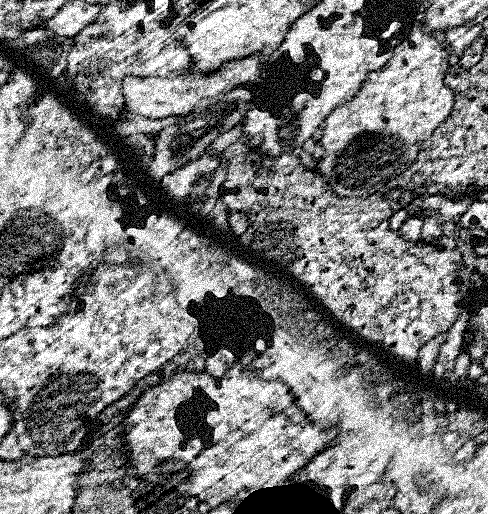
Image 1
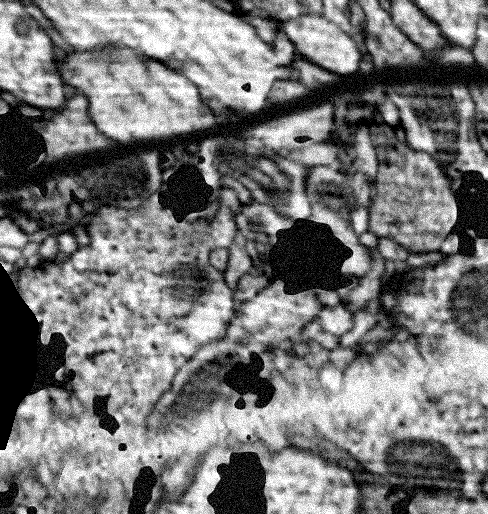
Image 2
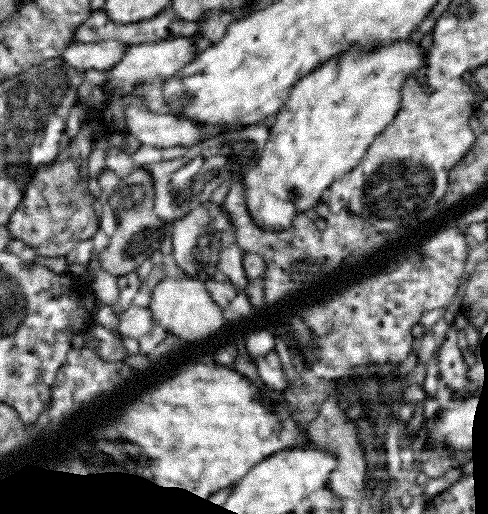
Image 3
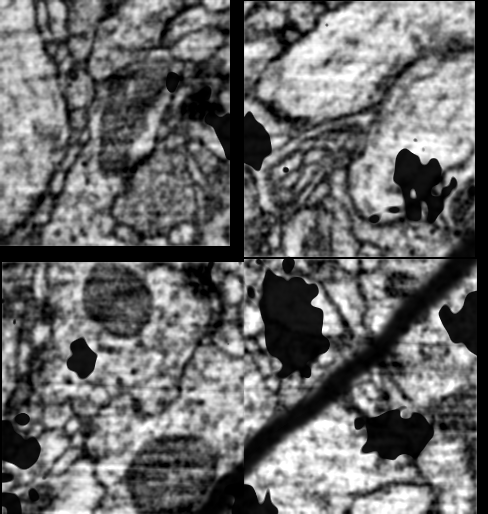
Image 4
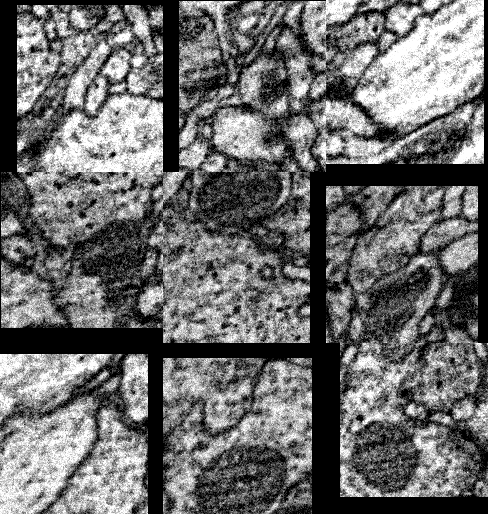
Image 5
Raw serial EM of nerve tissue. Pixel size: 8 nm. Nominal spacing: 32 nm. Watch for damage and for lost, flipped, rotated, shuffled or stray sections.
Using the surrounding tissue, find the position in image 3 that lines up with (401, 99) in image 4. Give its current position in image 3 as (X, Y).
(298, 112)

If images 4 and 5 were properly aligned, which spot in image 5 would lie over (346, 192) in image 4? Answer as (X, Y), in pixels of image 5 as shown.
(302, 27)

